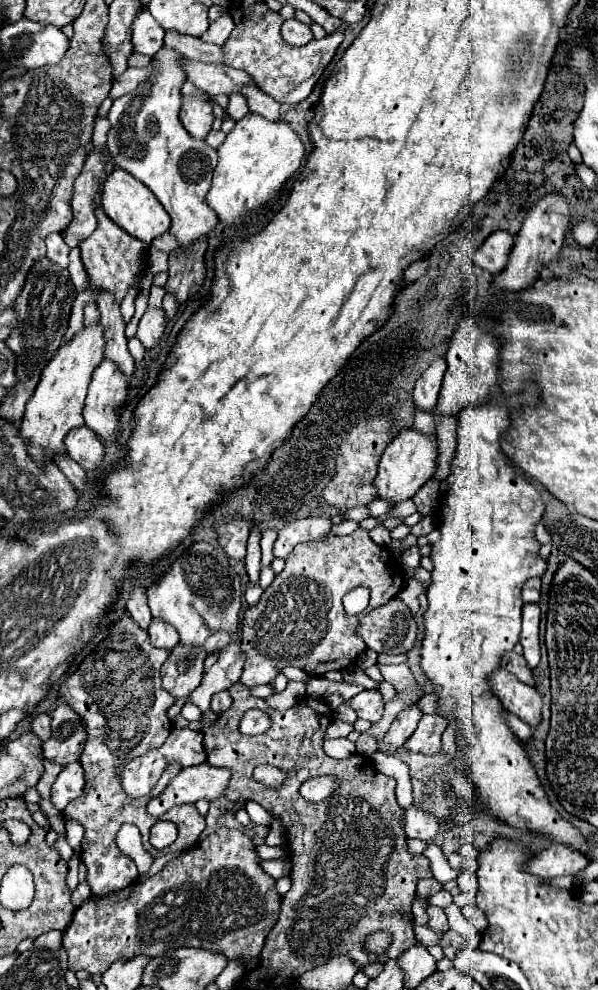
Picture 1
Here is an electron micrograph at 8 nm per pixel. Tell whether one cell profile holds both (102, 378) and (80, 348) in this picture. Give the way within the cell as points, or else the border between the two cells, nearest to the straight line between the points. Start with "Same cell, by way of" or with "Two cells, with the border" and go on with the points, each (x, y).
Two cells, with the border (84, 424), (83, 409), (85, 406), (88, 388), (94, 370), (101, 364), (101, 361), (104, 358)

